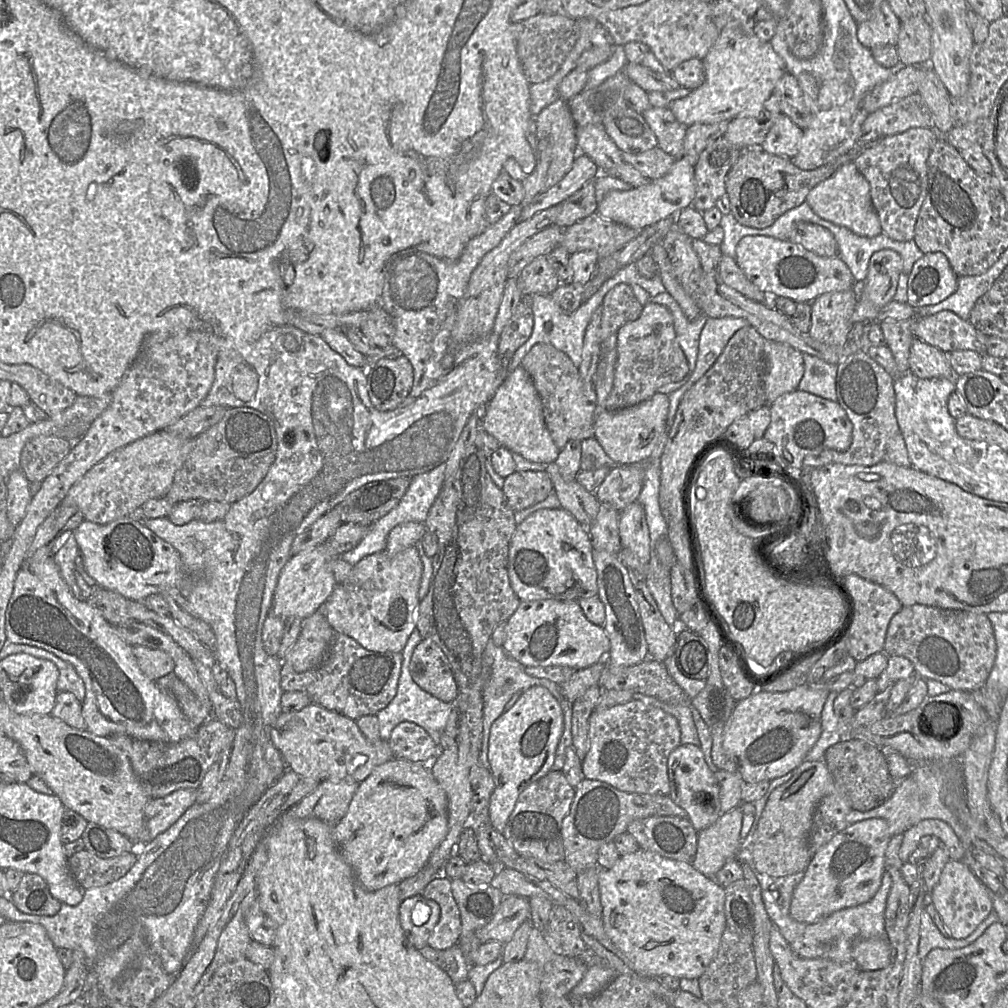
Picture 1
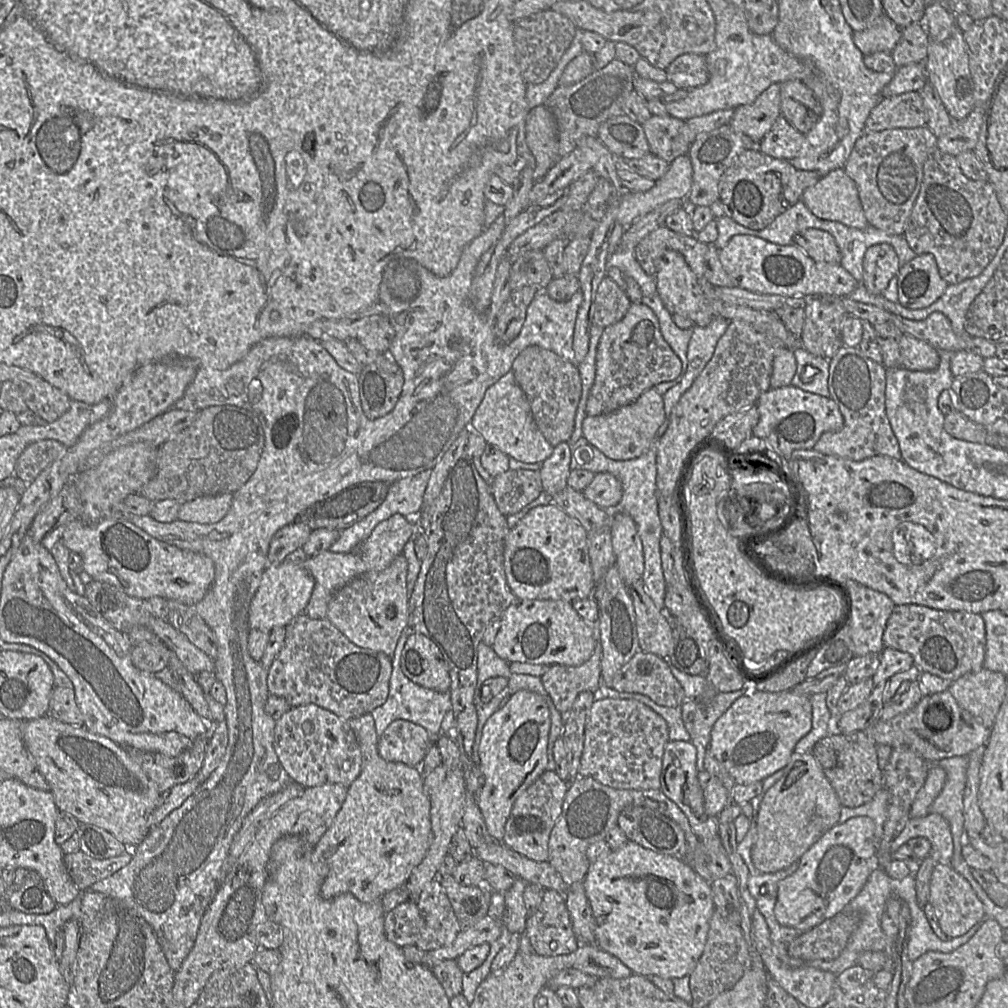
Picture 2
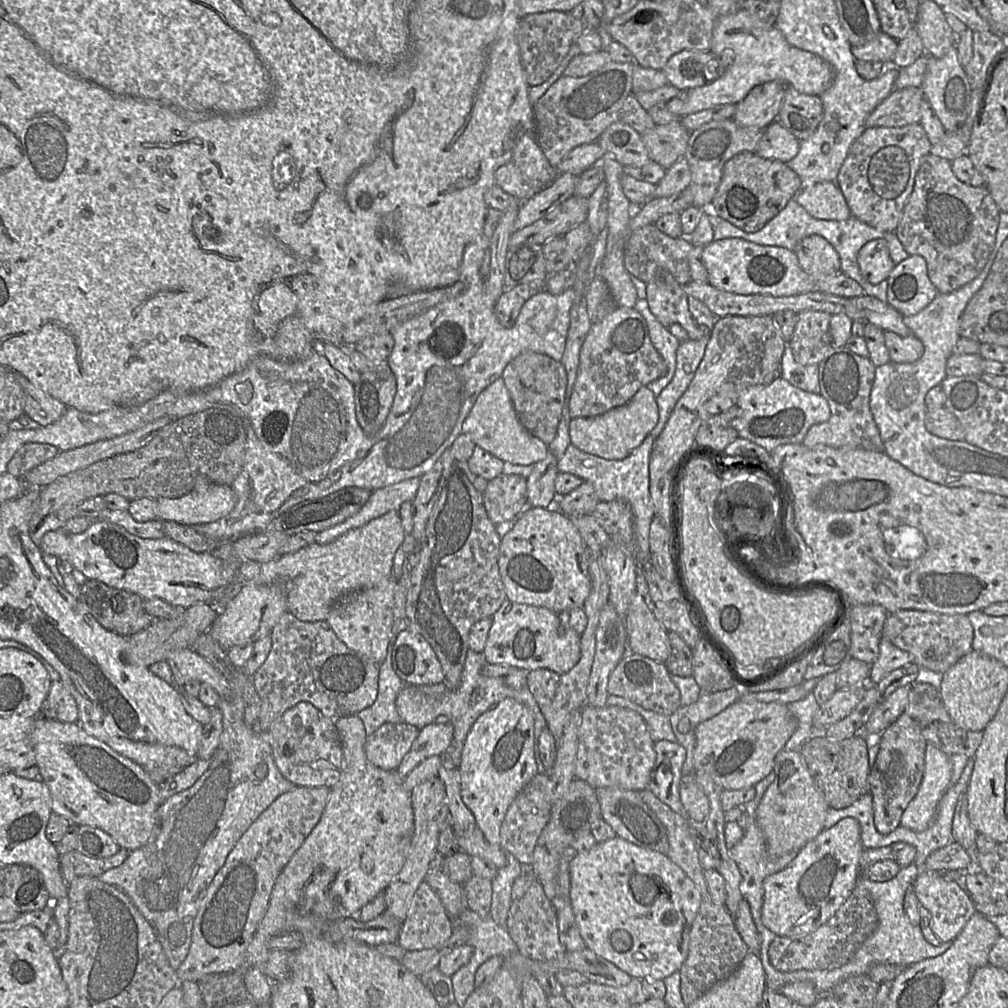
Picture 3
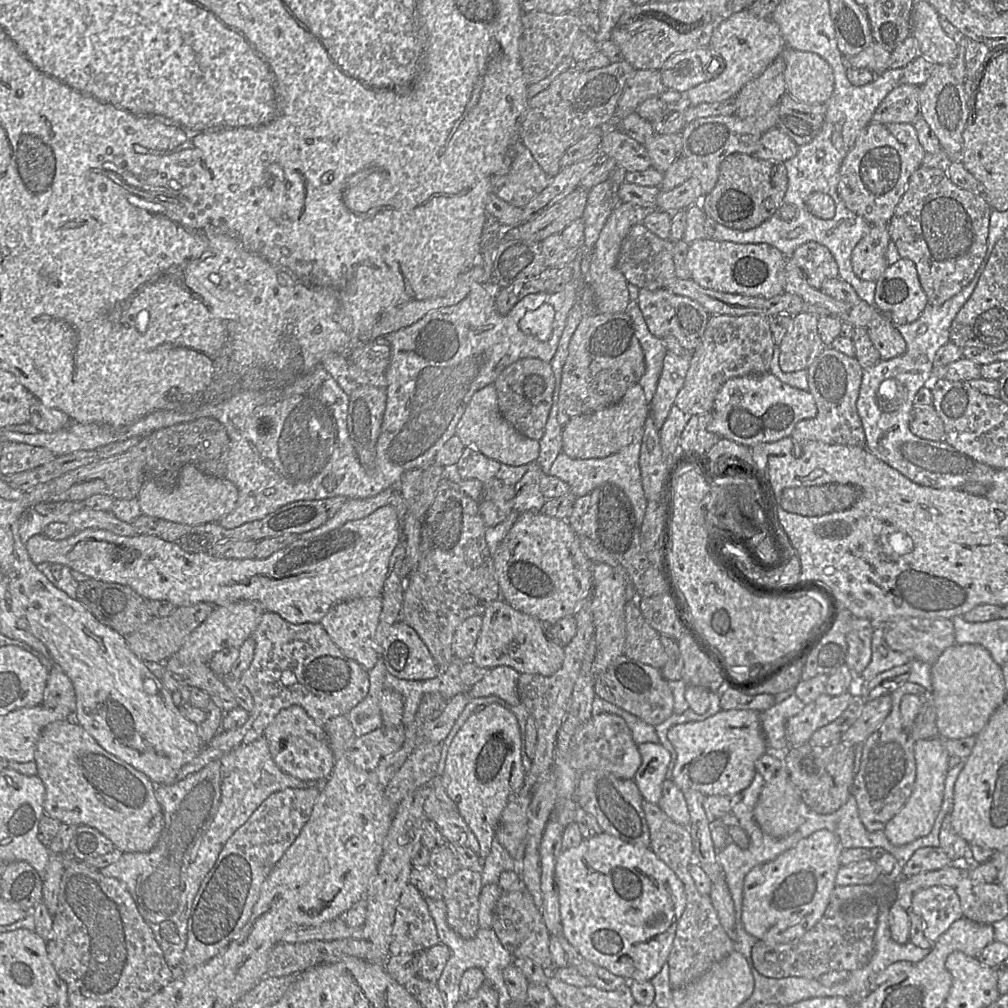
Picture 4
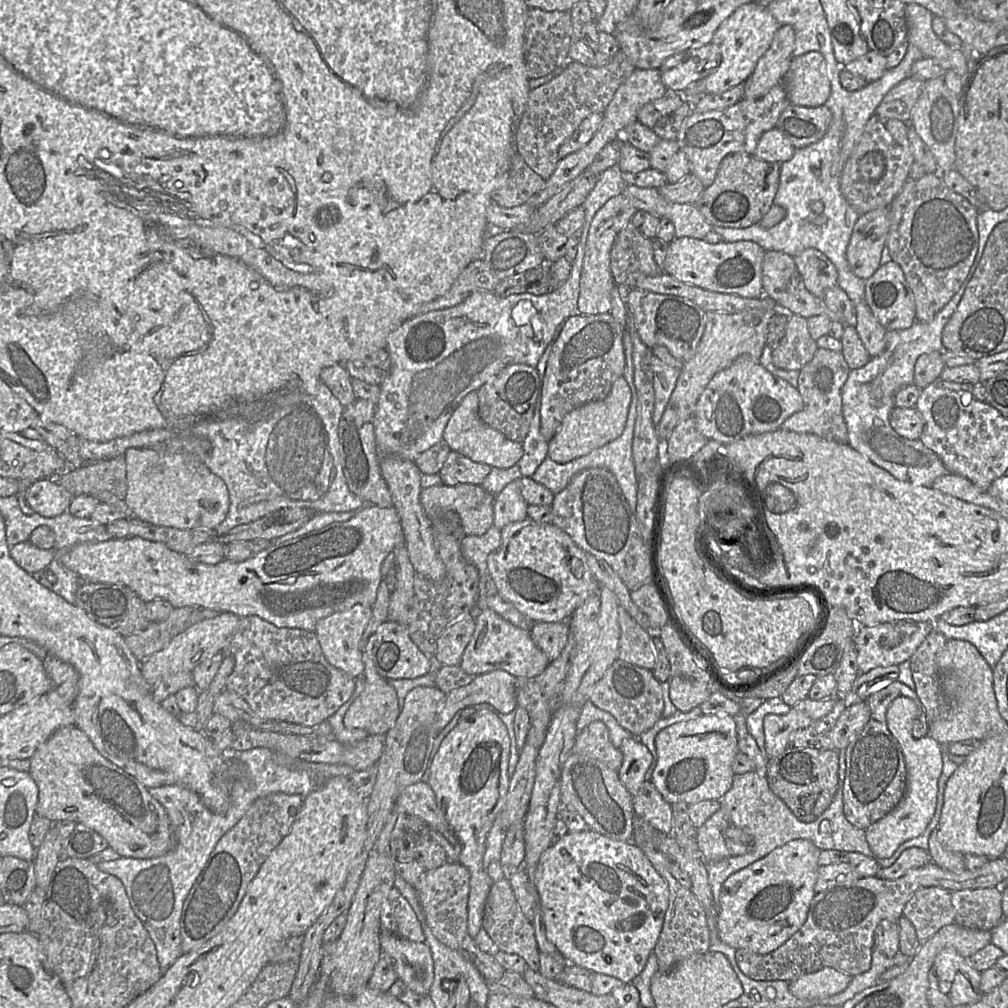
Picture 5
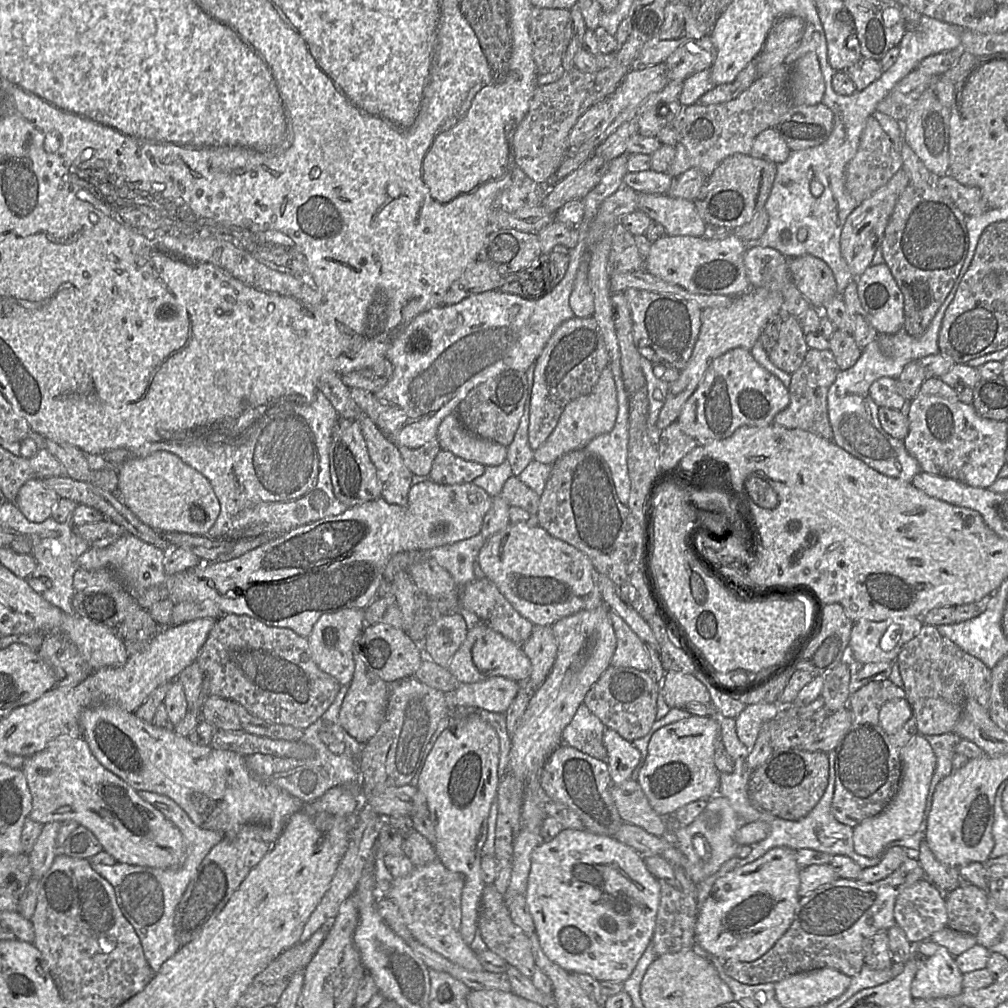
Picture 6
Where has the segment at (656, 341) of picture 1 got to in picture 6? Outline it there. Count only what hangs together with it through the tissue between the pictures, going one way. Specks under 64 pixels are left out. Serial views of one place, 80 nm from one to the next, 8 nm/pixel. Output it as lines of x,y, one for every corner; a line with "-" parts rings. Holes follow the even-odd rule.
592,316
573,317
556,329
532,371
528,441
533,450
542,445
553,432
566,405
593,390
608,364
606,342
597,321

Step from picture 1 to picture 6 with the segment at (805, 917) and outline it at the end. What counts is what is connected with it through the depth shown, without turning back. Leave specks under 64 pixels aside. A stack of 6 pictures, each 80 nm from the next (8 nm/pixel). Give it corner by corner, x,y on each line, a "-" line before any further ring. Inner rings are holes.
776,847
755,861
736,868
713,885
709,895
699,904
695,928
696,947
710,958
750,962
767,953
785,934
792,924
799,903
800,867
796,851
787,847

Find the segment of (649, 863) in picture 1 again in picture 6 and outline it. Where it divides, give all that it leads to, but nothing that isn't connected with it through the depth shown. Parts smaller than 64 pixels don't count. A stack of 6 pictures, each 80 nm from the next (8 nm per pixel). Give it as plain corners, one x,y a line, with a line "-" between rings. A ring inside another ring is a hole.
563,829
531,854
525,896
538,940
547,958
569,973
588,974
597,981
625,982
652,941
660,895
661,883
647,869
644,857
613,837

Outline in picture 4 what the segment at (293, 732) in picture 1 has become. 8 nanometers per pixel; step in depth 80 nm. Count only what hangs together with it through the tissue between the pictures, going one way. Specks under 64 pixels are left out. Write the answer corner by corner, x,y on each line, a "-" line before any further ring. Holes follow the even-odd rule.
299,705
283,709
265,729
271,755
286,774
309,783
324,783
334,768
334,754
323,726
319,726

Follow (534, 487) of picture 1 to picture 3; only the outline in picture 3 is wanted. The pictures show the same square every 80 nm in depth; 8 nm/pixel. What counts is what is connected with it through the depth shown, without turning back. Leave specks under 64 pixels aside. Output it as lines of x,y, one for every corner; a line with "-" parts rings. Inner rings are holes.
501,474
490,480
483,492
483,503
496,526
511,520
527,504
527,478

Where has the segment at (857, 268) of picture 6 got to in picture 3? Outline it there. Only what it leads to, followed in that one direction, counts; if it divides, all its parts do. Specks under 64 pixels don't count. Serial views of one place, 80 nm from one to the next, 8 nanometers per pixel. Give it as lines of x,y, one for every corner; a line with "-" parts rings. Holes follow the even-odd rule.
873,239
859,250
857,262
863,278
871,284
886,281
895,264
885,239

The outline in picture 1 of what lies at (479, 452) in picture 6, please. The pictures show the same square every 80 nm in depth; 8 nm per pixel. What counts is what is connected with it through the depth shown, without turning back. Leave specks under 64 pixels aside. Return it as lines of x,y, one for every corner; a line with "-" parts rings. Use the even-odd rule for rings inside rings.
521,366
508,373
483,408
481,428
492,435
501,447
532,462
549,464
560,452
546,427
541,398
529,374

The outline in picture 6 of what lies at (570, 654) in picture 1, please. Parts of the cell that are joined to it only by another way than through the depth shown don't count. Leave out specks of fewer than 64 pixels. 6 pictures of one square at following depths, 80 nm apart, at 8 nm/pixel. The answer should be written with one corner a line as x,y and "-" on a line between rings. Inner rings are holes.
479,621
468,630
464,642
453,655
447,669
460,684
475,683
495,676
526,682
531,674
531,662
522,645
514,643

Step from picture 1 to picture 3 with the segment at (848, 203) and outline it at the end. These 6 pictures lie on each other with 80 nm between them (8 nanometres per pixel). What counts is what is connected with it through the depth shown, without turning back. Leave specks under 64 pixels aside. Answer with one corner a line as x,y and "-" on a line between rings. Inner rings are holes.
835,181
818,182
801,189
796,194
795,200
814,218
845,220
852,216

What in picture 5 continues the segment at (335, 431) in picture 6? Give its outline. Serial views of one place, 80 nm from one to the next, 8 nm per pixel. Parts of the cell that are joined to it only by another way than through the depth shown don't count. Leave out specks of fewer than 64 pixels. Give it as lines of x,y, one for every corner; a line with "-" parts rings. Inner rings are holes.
356,397
352,403
344,407
338,426
339,458
351,492
364,504
390,507
393,506
391,494
379,468
379,452
373,424
375,412
376,404

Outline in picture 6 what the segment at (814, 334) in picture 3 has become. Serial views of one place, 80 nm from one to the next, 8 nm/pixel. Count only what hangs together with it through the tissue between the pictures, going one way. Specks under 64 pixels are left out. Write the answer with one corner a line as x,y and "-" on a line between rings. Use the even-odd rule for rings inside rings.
790,316
784,319
778,341
768,357
776,367
792,374
801,366
809,349
799,318

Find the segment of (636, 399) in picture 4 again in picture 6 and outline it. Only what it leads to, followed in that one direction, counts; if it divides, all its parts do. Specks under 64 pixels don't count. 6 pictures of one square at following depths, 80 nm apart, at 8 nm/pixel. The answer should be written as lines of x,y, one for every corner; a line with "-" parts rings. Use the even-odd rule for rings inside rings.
605,368
593,390
566,405
557,426
547,440
534,450
534,461
553,464
557,459
571,451
585,448
595,437
610,432
618,415
618,396
613,372

